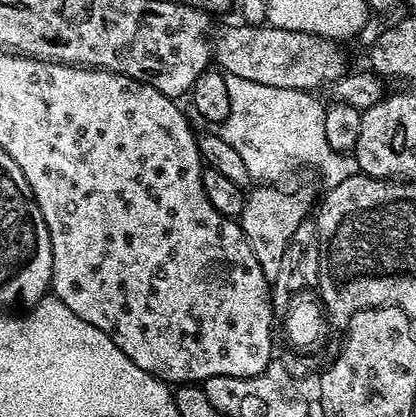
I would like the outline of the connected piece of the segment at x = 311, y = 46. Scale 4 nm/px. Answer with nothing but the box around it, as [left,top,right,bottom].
[212,23,346,93]

